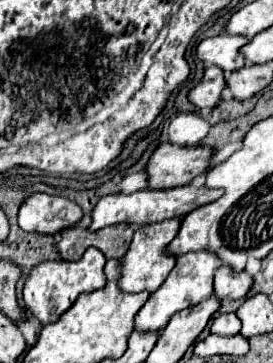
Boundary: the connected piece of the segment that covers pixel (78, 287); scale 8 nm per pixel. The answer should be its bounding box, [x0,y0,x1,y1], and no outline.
[23,246,105,324]

